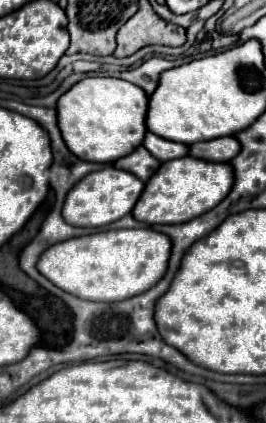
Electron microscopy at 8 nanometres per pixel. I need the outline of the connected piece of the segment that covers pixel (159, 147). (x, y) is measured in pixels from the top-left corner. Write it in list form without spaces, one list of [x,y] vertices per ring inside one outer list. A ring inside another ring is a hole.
[[[147,133],[141,145],[145,145],[145,149],[147,149],[155,159],[159,159],[161,163],[163,163],[163,161],[171,161],[171,159],[179,159],[179,157],[185,157],[185,155],[187,155],[187,145],[161,139],[161,137],[153,135],[153,133]]]

